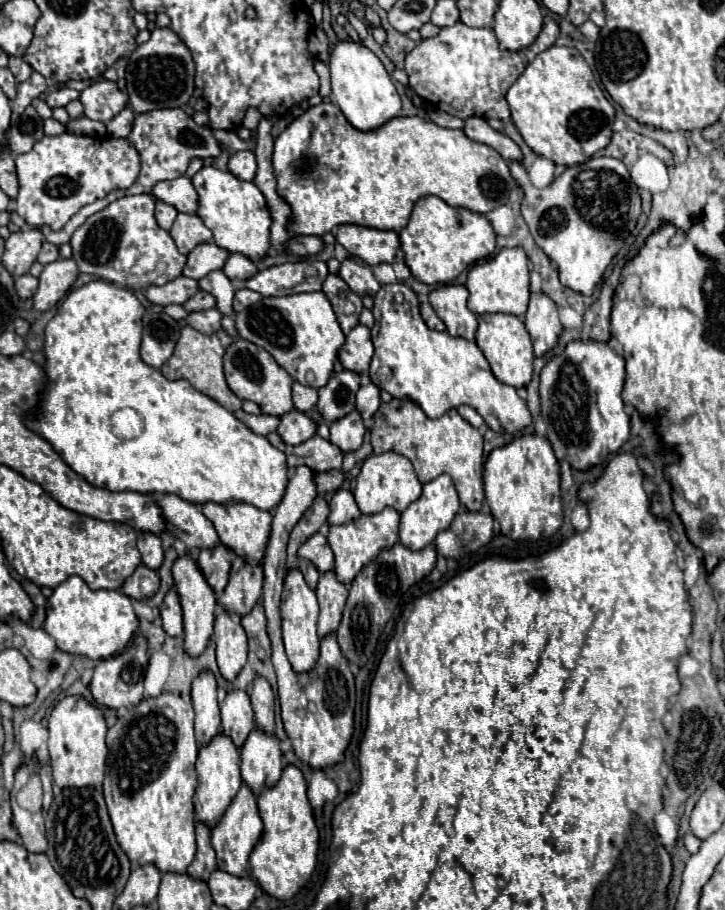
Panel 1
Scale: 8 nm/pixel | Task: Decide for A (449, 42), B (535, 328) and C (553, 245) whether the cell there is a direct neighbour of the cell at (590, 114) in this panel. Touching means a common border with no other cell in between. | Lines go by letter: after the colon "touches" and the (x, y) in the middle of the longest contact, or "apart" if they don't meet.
A: touches (509, 88)
B: apart
C: touches (580, 164)

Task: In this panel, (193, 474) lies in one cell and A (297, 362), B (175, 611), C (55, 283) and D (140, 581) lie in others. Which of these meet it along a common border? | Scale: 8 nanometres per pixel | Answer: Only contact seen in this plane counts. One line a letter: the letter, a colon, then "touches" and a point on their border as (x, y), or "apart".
A: apart
B: apart
C: touches (64, 297)
D: apart

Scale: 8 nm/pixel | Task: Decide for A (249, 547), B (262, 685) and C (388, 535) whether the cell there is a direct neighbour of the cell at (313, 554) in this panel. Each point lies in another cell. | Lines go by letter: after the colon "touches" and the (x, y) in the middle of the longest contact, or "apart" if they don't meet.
A: apart
B: apart
C: touches (331, 550)

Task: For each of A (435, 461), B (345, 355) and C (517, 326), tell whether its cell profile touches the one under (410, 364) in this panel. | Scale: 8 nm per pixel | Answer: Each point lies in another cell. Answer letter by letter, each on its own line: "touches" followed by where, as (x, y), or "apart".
A: touches (423, 410)
B: touches (373, 350)
C: touches (491, 368)

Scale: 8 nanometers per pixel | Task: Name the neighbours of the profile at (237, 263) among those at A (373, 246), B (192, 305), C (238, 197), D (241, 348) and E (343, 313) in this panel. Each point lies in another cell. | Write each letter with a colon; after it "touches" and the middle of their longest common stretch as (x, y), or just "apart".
A: apart
B: apart
C: touches (243, 255)
D: apart
E: apart

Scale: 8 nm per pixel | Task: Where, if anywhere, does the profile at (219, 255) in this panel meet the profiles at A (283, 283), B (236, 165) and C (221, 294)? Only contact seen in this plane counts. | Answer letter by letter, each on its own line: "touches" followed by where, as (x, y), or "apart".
A: apart
B: apart
C: touches (208, 273)

